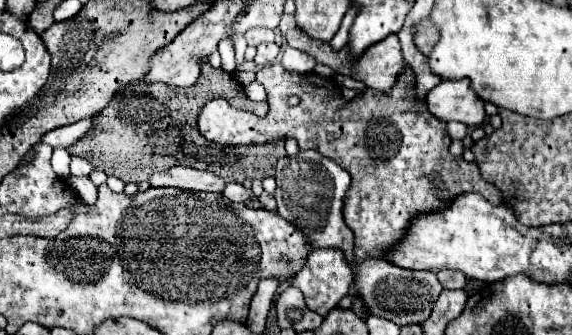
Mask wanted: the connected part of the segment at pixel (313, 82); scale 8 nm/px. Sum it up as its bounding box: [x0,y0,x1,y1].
[199,63,503,263]

